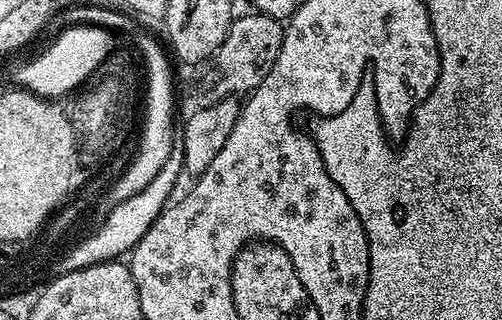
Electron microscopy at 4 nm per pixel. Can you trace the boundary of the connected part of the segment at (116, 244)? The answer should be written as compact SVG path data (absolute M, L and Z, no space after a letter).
M178 124L172 130L170 156L167 157L166 163L162 164L162 169L157 176L154 176L146 188L138 192L136 196L132 196L122 204L118 204L117 208L112 209L104 219L102 230L93 232L95 237L91 242L84 243L84 246L80 246L77 251L69 249L65 258L60 263L55 263L55 273L69 274L99 262L115 261L127 255L136 246L138 240L149 231L150 225L171 201L172 192L175 190L180 176L184 174L184 162L185 132L183 125Z

